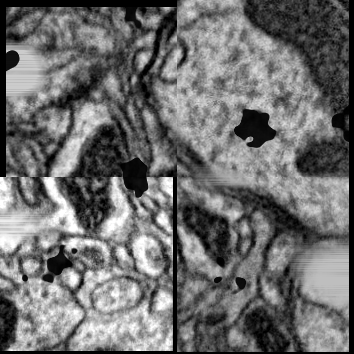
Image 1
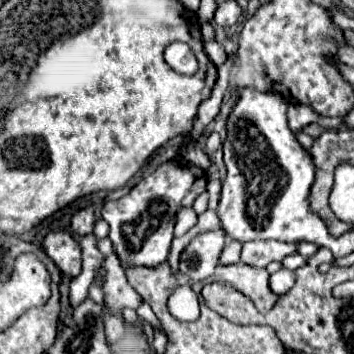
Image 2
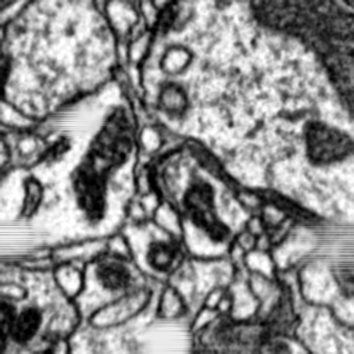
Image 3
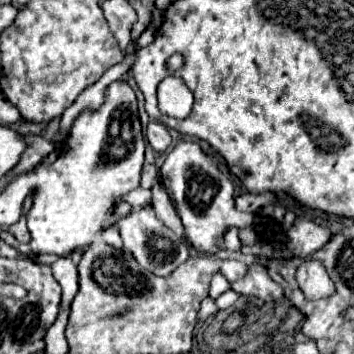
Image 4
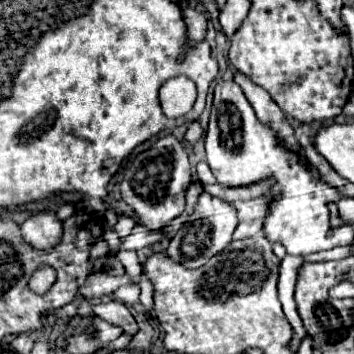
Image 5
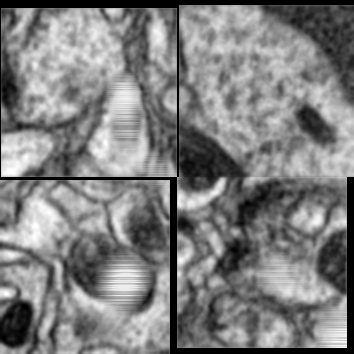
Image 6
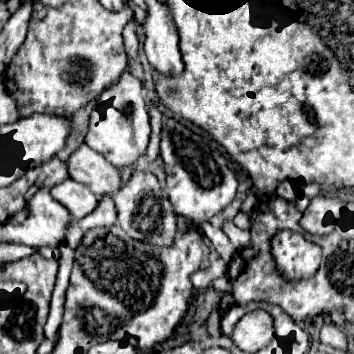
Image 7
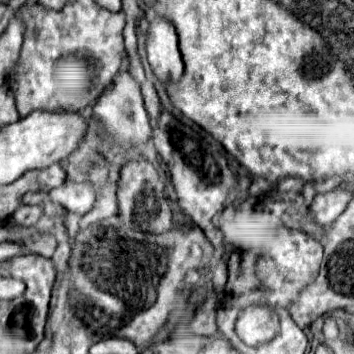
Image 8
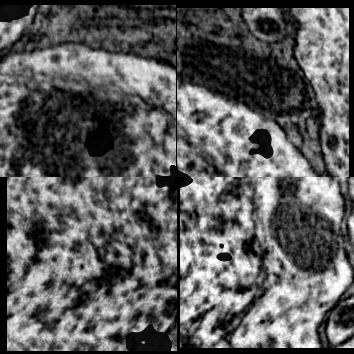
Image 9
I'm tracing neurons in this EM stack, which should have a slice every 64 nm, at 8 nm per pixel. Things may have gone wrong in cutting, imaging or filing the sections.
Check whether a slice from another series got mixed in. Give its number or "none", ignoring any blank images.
9

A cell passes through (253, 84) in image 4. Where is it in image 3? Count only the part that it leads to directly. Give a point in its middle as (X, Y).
(259, 89)

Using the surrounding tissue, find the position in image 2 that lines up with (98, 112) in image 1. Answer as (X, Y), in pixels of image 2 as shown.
(260, 106)

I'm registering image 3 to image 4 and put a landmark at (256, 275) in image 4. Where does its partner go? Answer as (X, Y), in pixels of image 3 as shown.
(256, 275)

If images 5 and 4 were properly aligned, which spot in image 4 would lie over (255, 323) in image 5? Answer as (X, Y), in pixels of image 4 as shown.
(98, 323)

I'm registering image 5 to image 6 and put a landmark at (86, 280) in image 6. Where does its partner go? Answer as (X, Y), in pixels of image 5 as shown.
(260, 278)

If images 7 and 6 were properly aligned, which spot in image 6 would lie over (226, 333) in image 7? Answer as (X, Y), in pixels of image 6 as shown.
(218, 326)

